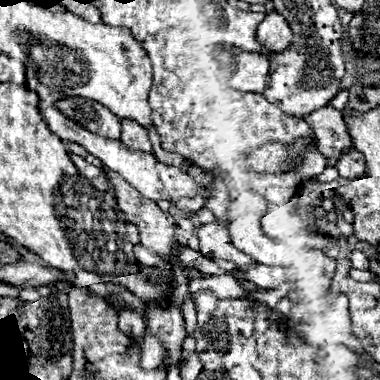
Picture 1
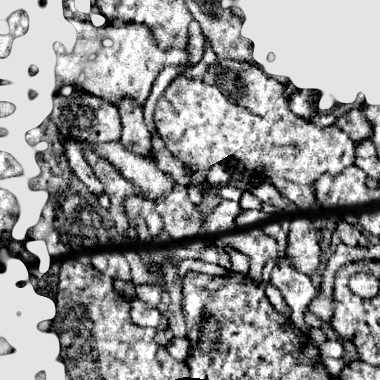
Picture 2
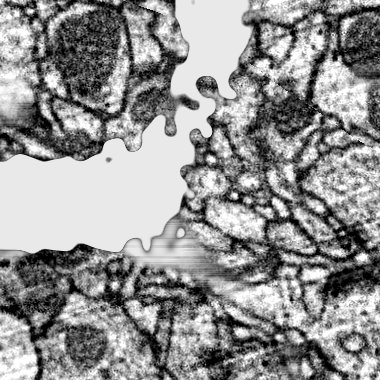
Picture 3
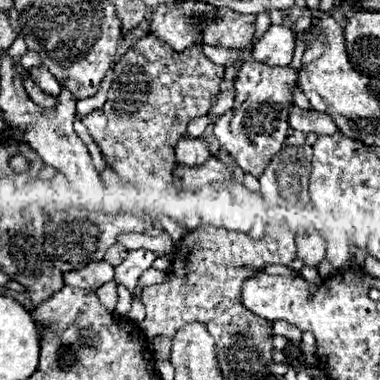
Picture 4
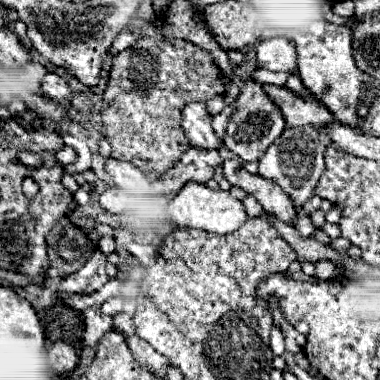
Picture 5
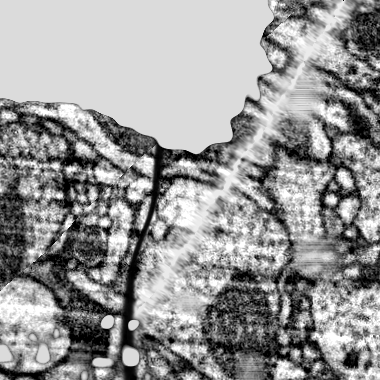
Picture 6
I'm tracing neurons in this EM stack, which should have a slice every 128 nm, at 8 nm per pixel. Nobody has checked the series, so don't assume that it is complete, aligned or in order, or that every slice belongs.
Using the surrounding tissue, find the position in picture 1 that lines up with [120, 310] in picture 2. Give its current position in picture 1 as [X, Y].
[133, 342]

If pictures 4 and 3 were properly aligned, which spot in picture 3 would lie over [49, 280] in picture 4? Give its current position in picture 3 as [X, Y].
[52, 284]

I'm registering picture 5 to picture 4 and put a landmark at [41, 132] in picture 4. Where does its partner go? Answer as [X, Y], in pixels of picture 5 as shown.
[48, 132]

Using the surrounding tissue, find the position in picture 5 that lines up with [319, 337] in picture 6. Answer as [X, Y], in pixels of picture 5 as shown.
[311, 352]

